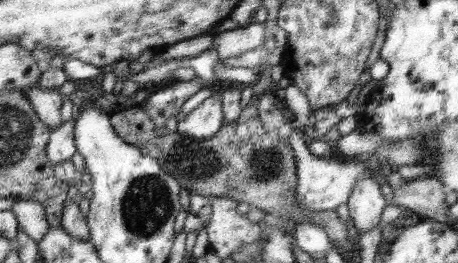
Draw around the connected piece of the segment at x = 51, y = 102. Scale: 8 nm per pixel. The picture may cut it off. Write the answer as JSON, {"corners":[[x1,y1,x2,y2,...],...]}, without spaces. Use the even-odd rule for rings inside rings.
{"corners":[[38,84,25,89,36,115,41,121,49,125,55,131,63,124,61,119,61,107,64,96,59,94,57,89,43,89]]}

